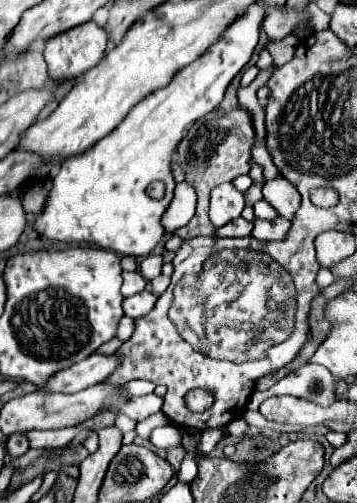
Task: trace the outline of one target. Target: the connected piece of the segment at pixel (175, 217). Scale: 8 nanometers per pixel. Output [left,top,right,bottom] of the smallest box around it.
[161,183,197,235]

